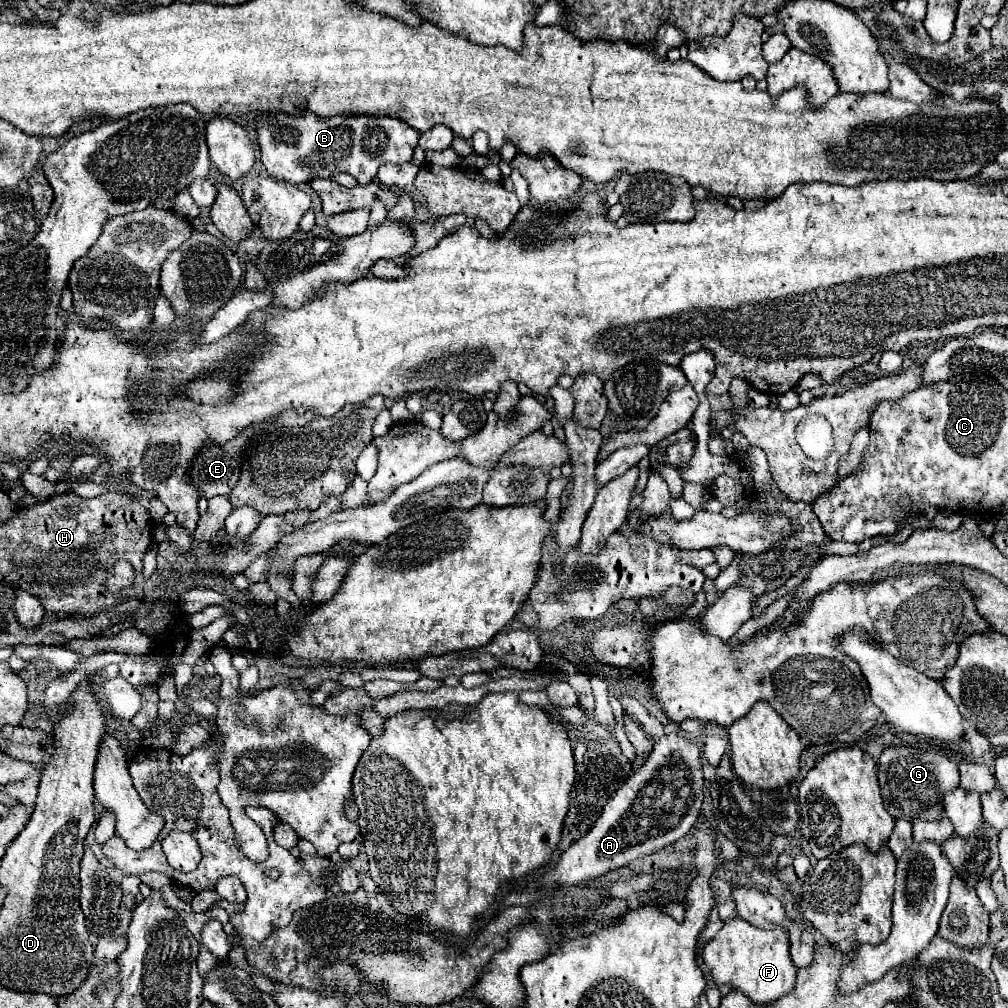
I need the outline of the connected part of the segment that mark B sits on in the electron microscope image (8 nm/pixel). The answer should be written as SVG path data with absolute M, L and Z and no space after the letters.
M264 114L258 116L258 122L258 142L264 168L270 176L290 184L332 178L336 172L352 174L358 182L372 182L380 166L410 162L420 136L402 120L376 116L320 118L306 114L294 118L288 114Z

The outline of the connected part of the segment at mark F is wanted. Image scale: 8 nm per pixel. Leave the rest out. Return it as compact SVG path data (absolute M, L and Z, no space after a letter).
M736 916L728 920L722 930L704 946L702 962L718 986L726 984L732 990L740 990L754 1004L766 1006L788 996L788 992L792 992L796 986L796 968L792 964L788 946L790 942L784 930L760 930Z

